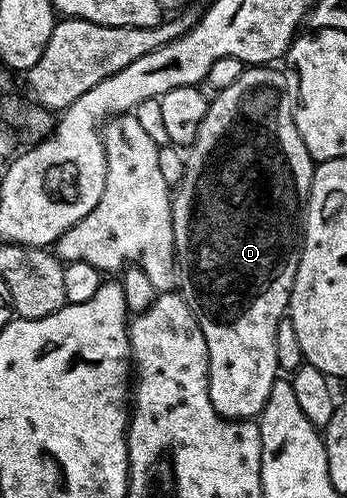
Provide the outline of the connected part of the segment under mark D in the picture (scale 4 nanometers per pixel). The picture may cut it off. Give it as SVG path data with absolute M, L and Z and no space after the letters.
M274 65L247 66L229 88L219 91L217 100L209 103L205 112L205 120L201 120L201 128L195 141L191 143L185 154L183 175L179 185L174 187L171 196L171 215L173 216L173 240L175 241L175 268L177 271L177 290L189 304L193 316L199 321L201 332L205 336L205 344L209 348L209 400L213 400L213 408L223 418L236 420L255 420L265 408L265 400L269 400L269 388L273 388L281 371L277 364L277 324L288 313L291 304L291 289L297 276L299 252L303 249L303 227L305 225L305 203L311 194L311 181L315 175L316 163L309 156L309 148L305 148L305 140L301 140L301 132L297 132L295 123L295 107L297 105L297 86L290 73L282 74Z

